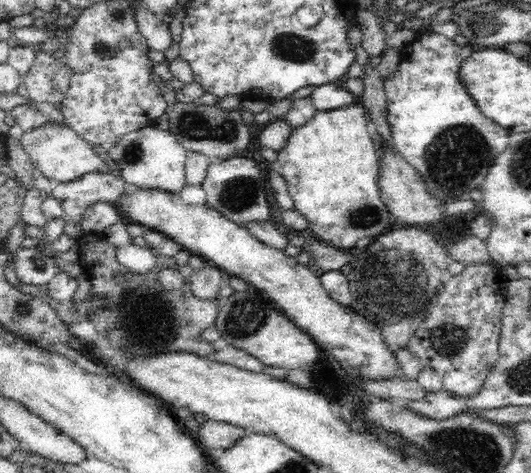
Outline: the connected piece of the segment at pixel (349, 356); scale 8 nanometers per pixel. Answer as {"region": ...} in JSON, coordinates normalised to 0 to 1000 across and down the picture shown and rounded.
{"region":[[[256,395],[250,408],[224,414],[220,433],[213,427],[213,436],[232,467],[303,490],[345,526],[424,569],[433,584],[461,592],[473,611],[501,624],[571,704],[582,706],[593,727],[623,748],[652,789],[695,801],[755,795],[740,744],[721,723],[714,687],[623,630],[593,567],[559,552],[556,541],[537,539],[533,529],[499,518],[476,501],[465,480],[433,467],[390,431],[352,431],[339,408]]]}

